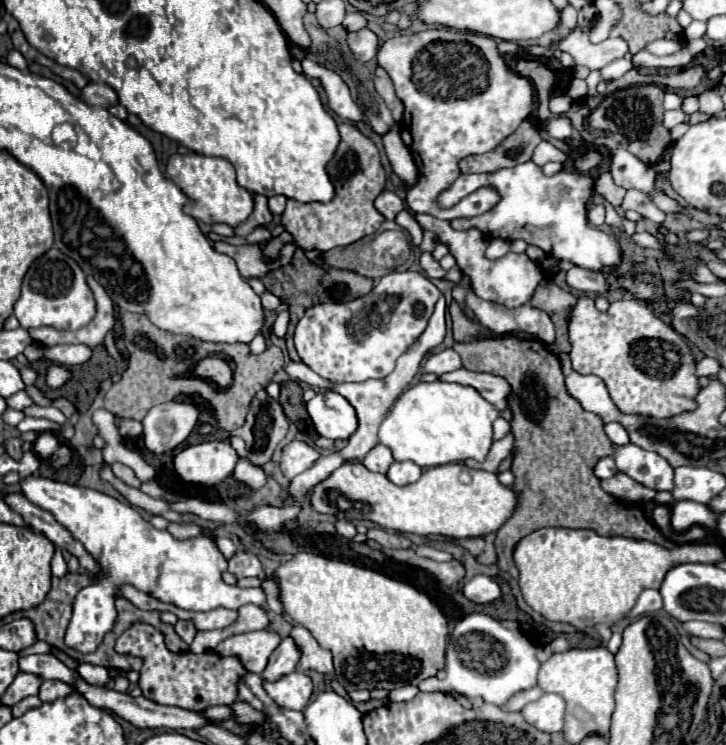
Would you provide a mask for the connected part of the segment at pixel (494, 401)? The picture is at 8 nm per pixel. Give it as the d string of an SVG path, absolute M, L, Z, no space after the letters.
M458 368L454 372L442 374L440 380L446 382L458 382L464 386L472 386L476 388L482 398L486 398L496 410L508 410L508 396L510 396L510 384L494 374L484 374L484 372L470 372L466 368Z

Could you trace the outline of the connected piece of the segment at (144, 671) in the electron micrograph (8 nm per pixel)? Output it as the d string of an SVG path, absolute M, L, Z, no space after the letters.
M134 624L130 626L118 640L114 650L118 654L130 654L142 658L138 686L142 696L156 702L178 706L186 710L204 712L208 706L216 704L232 704L238 700L238 680L246 676L246 668L236 656L218 656L218 652L208 650L202 654L194 652L170 652L164 646L162 634L154 630L150 624Z

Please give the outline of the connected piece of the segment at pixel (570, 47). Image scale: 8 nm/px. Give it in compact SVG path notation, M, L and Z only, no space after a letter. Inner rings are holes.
M586 28L574 30L566 40L552 42L552 48L560 48L564 52L570 52L576 64L588 66L590 70L600 70L612 60L624 58L630 50L624 38L606 38L600 44L592 44L588 40Z

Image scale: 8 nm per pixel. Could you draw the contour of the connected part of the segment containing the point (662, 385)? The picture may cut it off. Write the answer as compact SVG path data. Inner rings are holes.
M584 296L572 310L568 332L574 370L600 376L622 412L670 418L696 406L694 396L700 386L694 376L694 356L686 340L648 306L636 300L620 300L612 302L608 312L598 312L594 300Z

